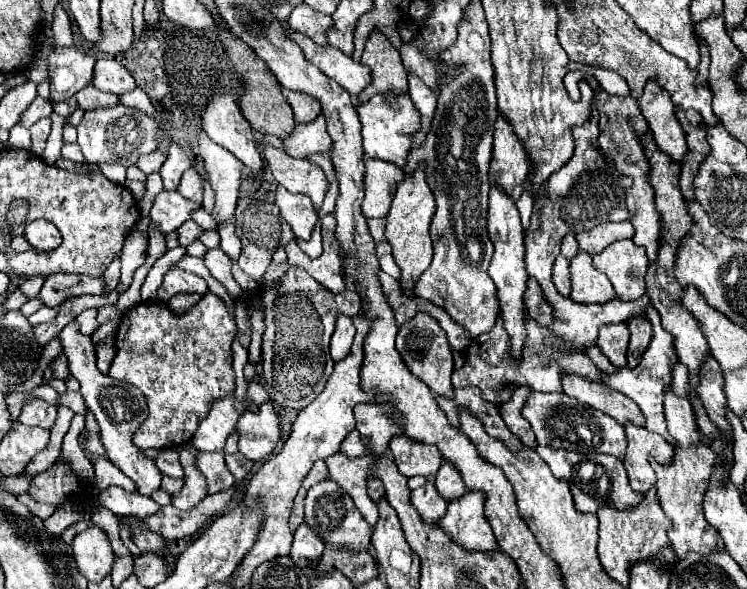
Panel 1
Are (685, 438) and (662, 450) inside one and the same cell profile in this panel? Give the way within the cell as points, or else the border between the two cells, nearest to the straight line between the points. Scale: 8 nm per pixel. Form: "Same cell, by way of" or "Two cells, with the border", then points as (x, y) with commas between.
Two cells, with the border (654, 487), (656, 472), (650, 465), (649, 456), (653, 456), (659, 464), (670, 464), (674, 456), (675, 446)

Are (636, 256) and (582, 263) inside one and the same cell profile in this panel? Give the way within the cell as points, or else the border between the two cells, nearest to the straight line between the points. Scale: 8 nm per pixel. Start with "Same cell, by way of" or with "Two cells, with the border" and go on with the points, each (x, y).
Two cells, with the border (593, 256), (595, 268), (598, 269), (598, 271), (604, 273), (606, 277), (608, 277), (610, 283), (612, 283), (612, 285), (614, 286), (617, 296)

